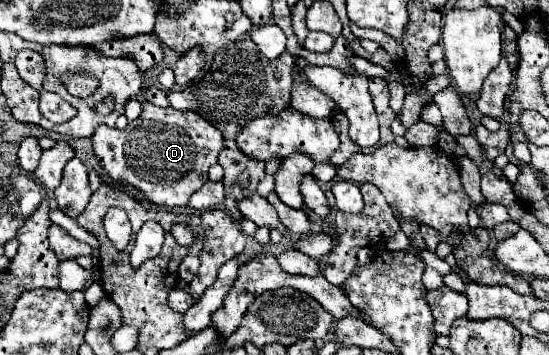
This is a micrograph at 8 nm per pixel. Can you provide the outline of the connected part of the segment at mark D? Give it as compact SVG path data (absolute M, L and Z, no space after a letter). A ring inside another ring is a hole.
M150 102L142 104L142 114L128 122L126 130L108 128L102 124L92 136L92 148L100 162L100 172L120 184L128 184L140 190L146 200L158 208L186 206L190 196L208 180L208 168L218 162L222 146L222 134L218 134L218 130L214 130L214 126L210 126L210 122L206 122L202 116L194 112L178 112L174 108L160 108Z

